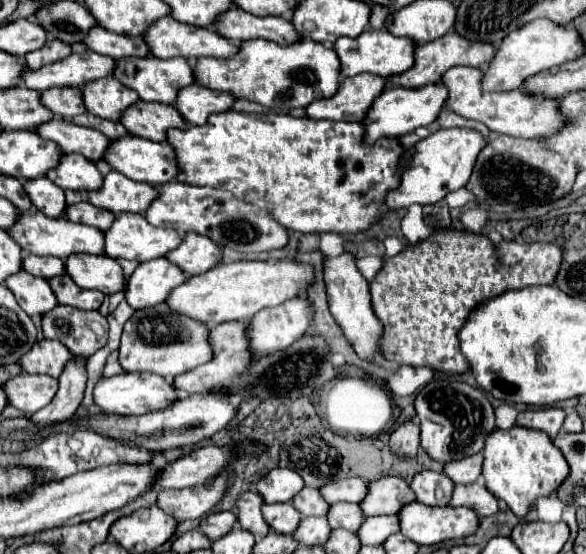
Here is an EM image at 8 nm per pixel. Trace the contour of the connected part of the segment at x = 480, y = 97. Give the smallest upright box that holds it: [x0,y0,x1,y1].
[441,67,563,139]

